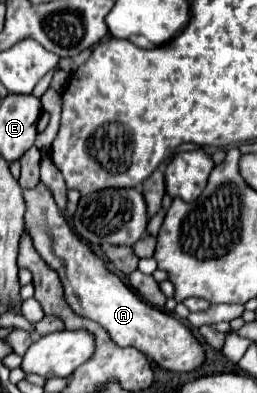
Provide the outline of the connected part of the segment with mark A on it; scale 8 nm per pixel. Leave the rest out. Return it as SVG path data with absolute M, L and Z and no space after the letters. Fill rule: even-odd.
M39 182L35 188L23 190L25 198L25 232L31 236L35 250L53 268L63 284L67 304L81 316L99 322L115 344L133 346L145 356L155 360L161 368L173 372L191 372L205 360L203 346L195 340L189 328L185 328L175 316L143 302L127 284L107 270L105 262L73 234L61 210L57 208L51 190Z

